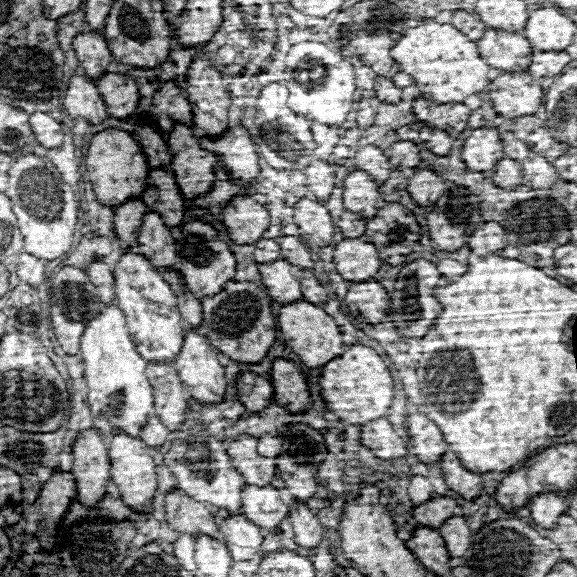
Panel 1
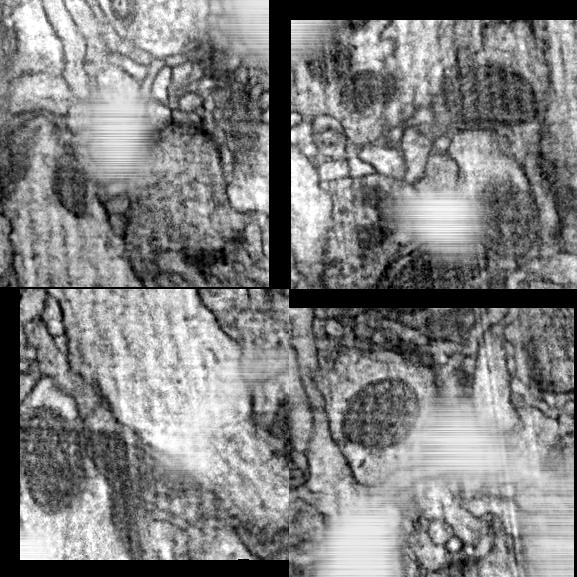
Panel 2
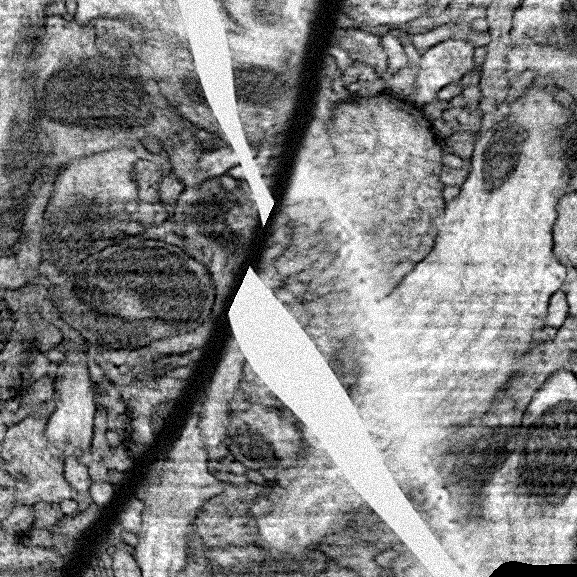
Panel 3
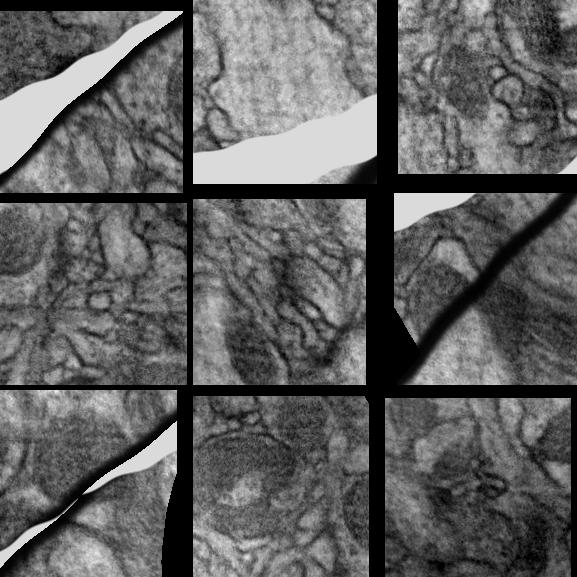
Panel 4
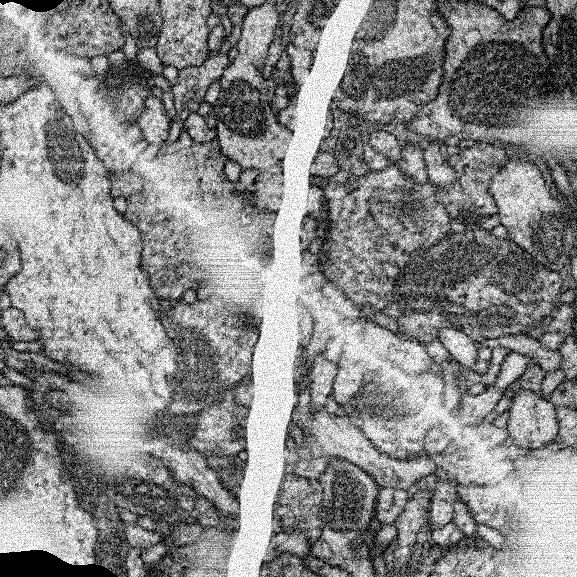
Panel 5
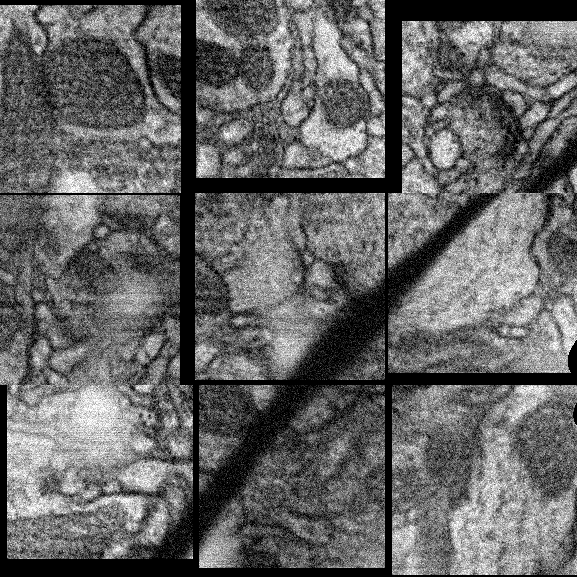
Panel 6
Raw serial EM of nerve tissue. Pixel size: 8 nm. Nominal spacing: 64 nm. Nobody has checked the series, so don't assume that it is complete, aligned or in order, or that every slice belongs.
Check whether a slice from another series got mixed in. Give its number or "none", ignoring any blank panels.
1

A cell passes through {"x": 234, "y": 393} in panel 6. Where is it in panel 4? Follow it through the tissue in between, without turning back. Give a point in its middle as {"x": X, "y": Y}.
{"x": 1, "y": 244}

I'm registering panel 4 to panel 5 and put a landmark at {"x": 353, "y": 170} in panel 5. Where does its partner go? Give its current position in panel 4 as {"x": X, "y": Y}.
{"x": 548, "y": 140}

